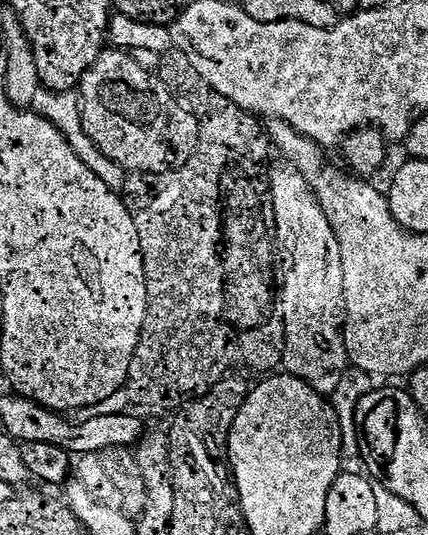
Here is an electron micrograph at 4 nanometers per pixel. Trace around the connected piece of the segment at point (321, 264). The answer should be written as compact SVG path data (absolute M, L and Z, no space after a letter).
M276 166L274 170L271 171L275 177L275 208L277 209L277 233L279 234L279 241L284 248L286 246L291 247L291 256L287 259L287 272L285 272L284 275L282 272L281 275L281 322L283 325L283 361L281 367L286 374L308 383L318 395L331 397L349 368L347 350L345 349L345 341L343 340L343 321L345 318L345 269L341 265L341 245L333 233L333 225L329 225L329 217L325 217L325 213L319 207L319 203L315 200L315 195L311 191L311 187L308 186L303 175L299 175L297 169L293 166L282 166L283 167Z

